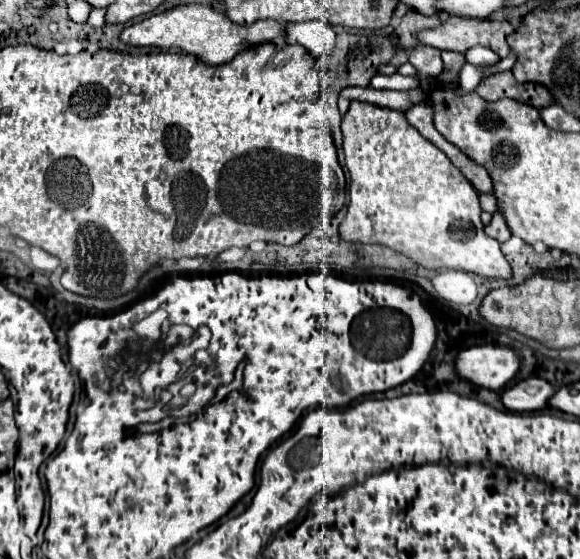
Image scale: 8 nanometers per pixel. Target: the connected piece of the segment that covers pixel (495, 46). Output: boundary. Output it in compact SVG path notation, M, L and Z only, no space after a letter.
M449 16L449 20L437 28L417 32L417 42L453 52L467 52L473 46L487 46L499 58L505 58L511 52L505 40L509 32L513 32L509 22Z

